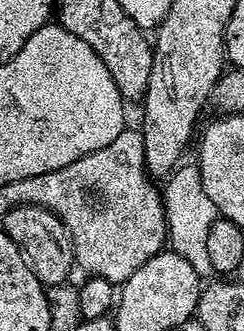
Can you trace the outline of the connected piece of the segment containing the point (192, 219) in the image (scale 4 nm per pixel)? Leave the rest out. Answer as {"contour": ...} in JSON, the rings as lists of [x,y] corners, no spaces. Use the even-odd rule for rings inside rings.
{"contour":[[[186,163],[175,168],[165,183],[166,187],[163,186],[162,192],[169,246],[188,261],[188,265],[196,271],[199,278],[211,276],[214,271],[212,261],[209,260],[208,234],[211,233],[215,220],[219,218],[219,213],[204,190],[203,178],[200,177],[197,164]]]}

